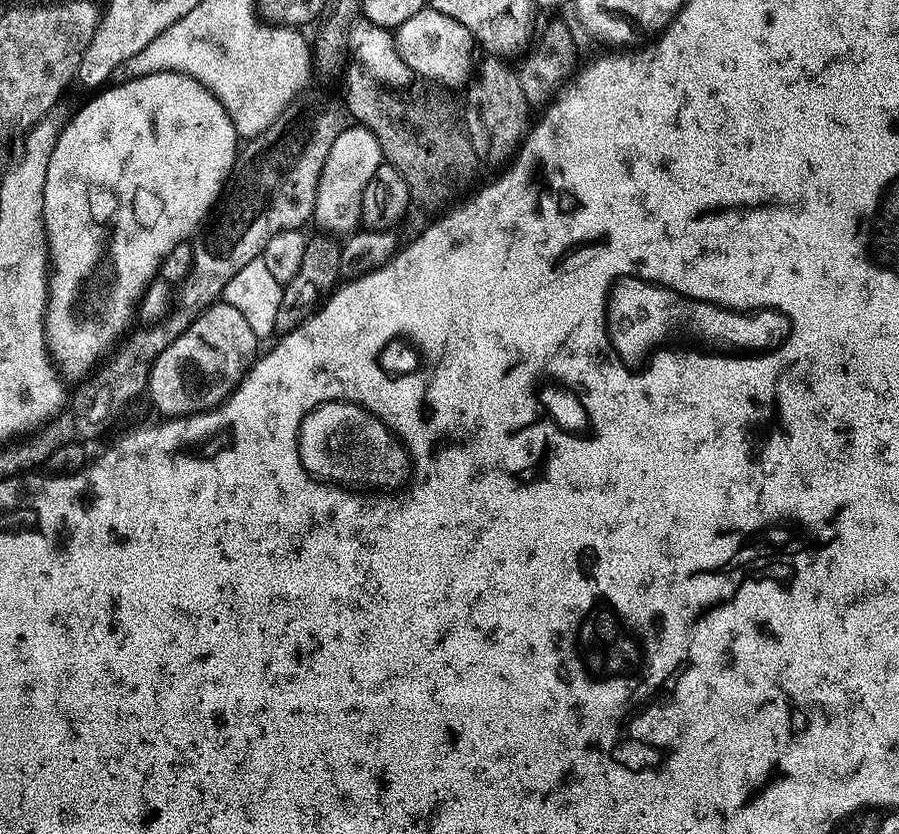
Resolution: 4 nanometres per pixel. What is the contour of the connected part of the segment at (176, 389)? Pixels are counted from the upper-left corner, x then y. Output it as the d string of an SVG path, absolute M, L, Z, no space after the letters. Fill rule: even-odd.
M223 302L212 304L200 313L199 318L181 336L174 338L174 342L170 342L170 346L166 346L162 354L158 354L158 358L152 363L152 373L148 376L147 395L152 395L153 406L164 418L192 416L196 412L219 408L240 387L240 381L257 359L256 344L258 338L239 310L234 310L234 306Z

